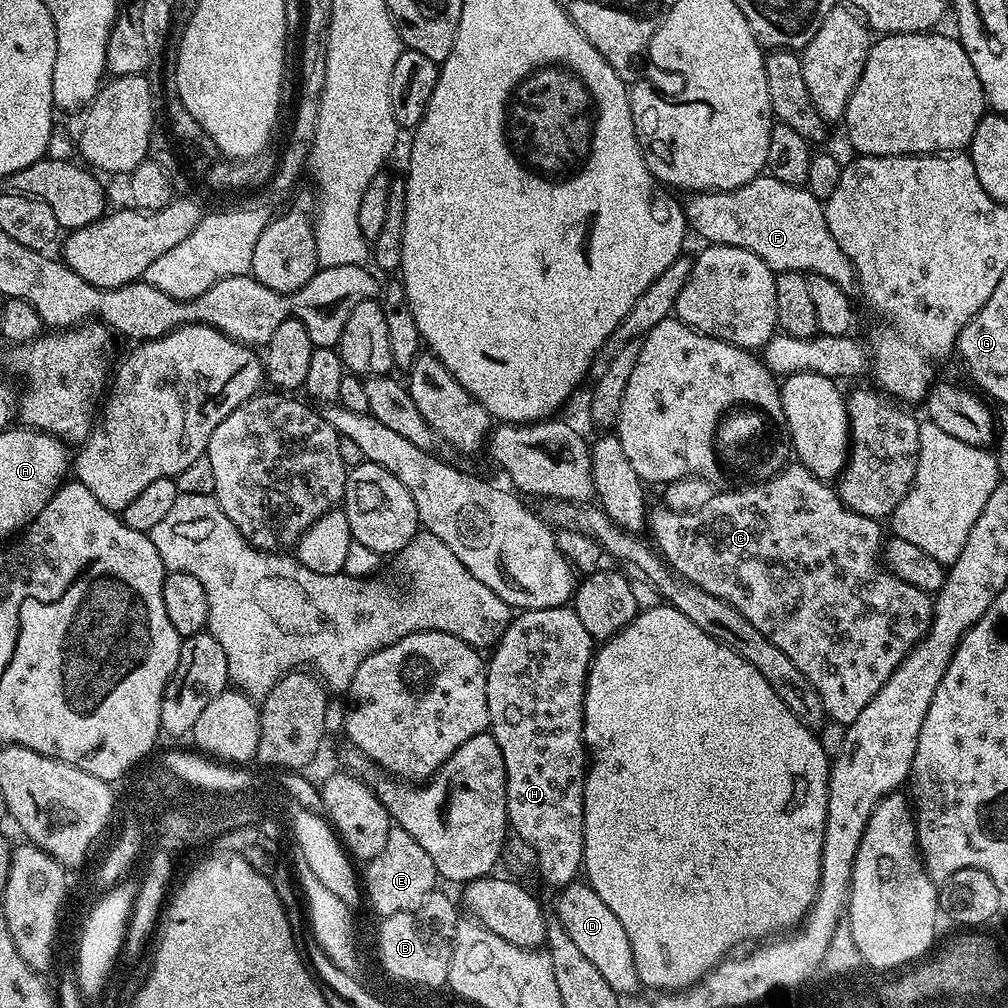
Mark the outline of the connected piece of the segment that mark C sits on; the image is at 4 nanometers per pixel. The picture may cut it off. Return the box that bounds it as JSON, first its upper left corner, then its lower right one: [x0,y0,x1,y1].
[647,462,933,726]

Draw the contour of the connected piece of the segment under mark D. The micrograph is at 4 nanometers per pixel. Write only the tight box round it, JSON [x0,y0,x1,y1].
[555,882,641,998]

